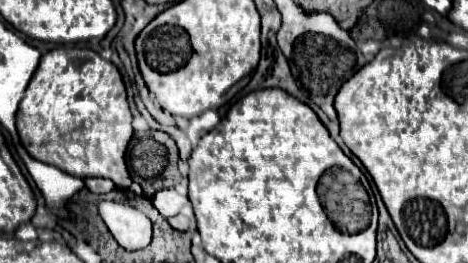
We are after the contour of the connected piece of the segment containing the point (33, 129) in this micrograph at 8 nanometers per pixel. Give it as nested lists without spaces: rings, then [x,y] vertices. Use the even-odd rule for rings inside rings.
[[[56,48],[42,56],[22,100],[22,106],[16,116],[16,128],[20,140],[28,154],[40,162],[52,164],[70,172],[78,178],[110,178],[118,188],[128,188],[132,184],[128,166],[126,166],[126,148],[134,134],[132,128],[132,112],[126,96],[124,80],[118,68],[104,60],[100,54],[88,48]]]

